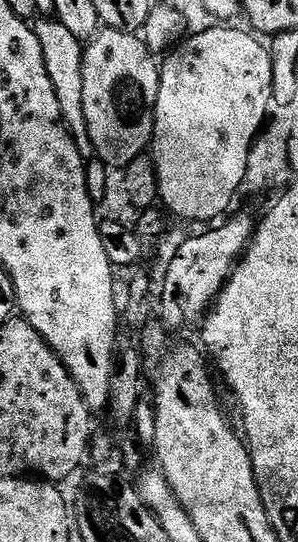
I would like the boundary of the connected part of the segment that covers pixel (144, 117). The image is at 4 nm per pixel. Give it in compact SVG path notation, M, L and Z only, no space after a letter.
M103 29L86 44L83 52L85 121L89 137L92 139L94 154L108 168L128 167L138 155L144 154L152 146L160 70L160 60L151 53L138 34Z

